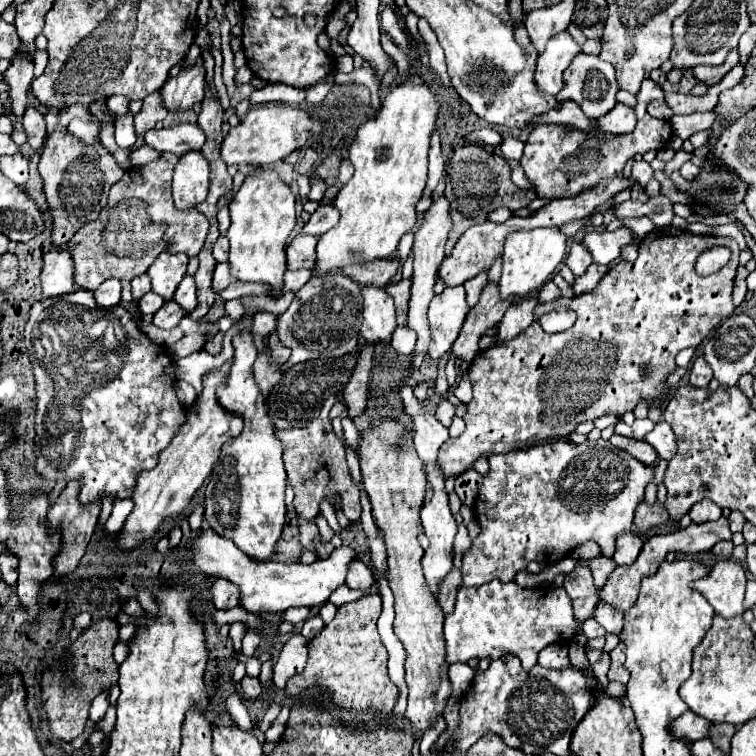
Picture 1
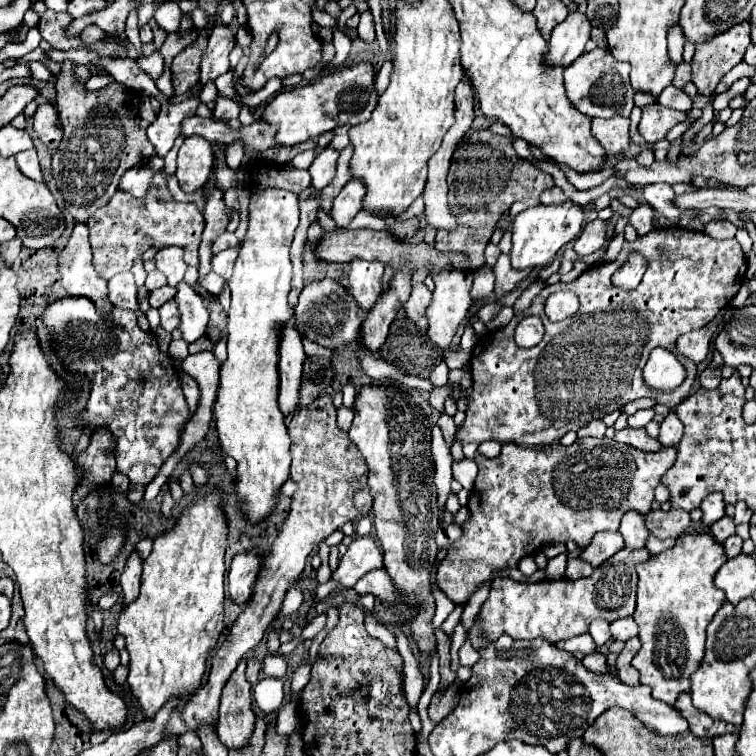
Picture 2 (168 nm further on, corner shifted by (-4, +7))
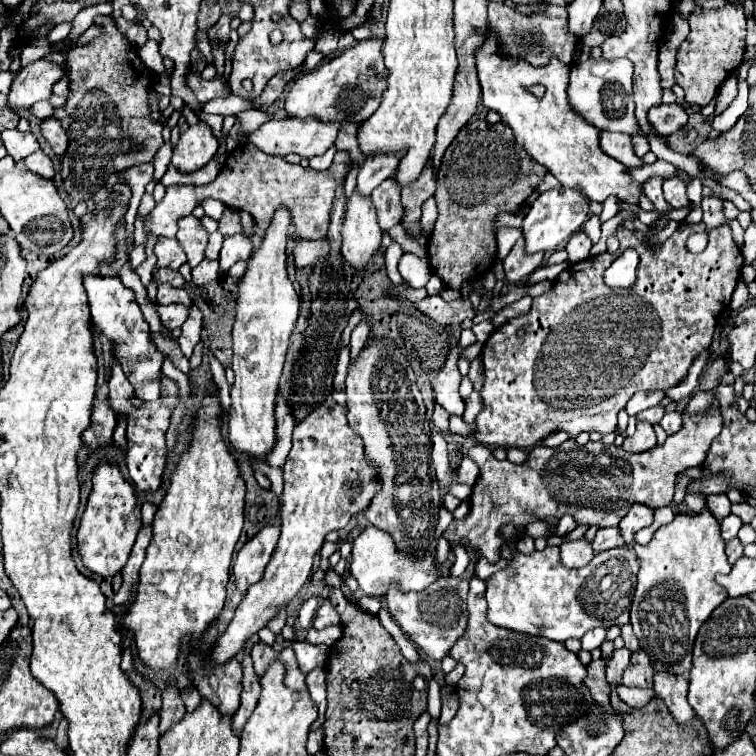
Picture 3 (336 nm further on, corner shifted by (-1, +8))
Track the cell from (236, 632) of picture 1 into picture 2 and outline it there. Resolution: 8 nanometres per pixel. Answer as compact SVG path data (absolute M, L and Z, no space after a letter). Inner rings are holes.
M242 659L222 689L216 733L226 747L246 747L254 731L254 719L252 685L246 681L246 661Z

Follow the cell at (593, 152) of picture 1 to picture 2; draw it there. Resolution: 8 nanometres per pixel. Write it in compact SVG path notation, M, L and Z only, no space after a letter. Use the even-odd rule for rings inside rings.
M652 103L652 105L642 107L642 121L638 129L642 137L646 139L646 143L654 145L656 141L664 139L676 123L682 123L684 119L686 119L684 111L666 109L660 103Z

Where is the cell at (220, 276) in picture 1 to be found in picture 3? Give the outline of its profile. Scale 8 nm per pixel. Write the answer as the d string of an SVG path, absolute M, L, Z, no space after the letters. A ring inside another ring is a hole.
M235 234L235 236L229 236L225 238L223 242L223 248L221 248L221 256L219 256L219 266L221 266L221 272L225 274L235 262L239 260L247 260L249 254L253 250L253 244L247 236L243 234Z

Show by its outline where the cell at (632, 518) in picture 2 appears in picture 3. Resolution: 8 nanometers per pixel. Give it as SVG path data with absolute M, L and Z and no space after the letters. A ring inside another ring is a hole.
M633 504L629 508L629 512L625 514L625 518L621 518L621 522L619 522L619 530L621 530L625 544L633 542L633 536L637 530L651 526L651 524L653 524L653 510L643 504Z

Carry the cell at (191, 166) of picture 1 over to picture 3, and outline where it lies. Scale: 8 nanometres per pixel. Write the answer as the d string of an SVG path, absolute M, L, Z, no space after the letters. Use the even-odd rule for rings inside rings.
M199 122L197 126L189 126L189 130L181 134L181 138L173 150L171 164L183 174L197 172L215 156L217 146L219 146L219 142L213 136L211 128L203 122Z

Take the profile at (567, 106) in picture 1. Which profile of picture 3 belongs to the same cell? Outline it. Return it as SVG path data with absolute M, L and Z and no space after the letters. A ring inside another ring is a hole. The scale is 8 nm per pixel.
M603 130L601 132L601 150L625 166L643 166L643 164L651 164L657 160L655 156L637 158L633 152L633 146L631 146L631 136L621 134L621 132Z

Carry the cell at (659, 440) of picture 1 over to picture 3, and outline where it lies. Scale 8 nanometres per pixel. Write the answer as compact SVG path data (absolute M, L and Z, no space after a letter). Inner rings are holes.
M665 412L665 416L661 418L661 428L667 432L667 434L673 434L681 428L681 414L679 412Z

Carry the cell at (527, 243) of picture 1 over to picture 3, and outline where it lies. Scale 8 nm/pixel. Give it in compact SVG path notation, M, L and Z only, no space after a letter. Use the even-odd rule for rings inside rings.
M555 188L539 194L539 198L531 204L529 212L523 218L523 238L525 238L525 252L535 254L535 252L551 252L557 250L563 242L571 238L587 220L587 196L583 196L579 190L571 188Z

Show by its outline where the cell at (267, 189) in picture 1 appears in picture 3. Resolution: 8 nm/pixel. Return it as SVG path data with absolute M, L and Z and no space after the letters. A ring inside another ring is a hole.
M283 206L273 214L273 222L265 230L265 236L261 240L259 248L253 248L251 260L247 264L245 274L239 282L239 292L235 300L235 322L233 322L233 372L235 382L231 386L231 410L227 412L227 440L237 452L245 452L251 458L263 460L267 458L269 450L275 446L275 396L279 390L279 378L285 364L285 354L289 346L289 338L295 330L297 316L299 316L299 300L293 290L293 284L287 276L287 264L285 264L285 246L289 238L289 226L293 214L289 214Z

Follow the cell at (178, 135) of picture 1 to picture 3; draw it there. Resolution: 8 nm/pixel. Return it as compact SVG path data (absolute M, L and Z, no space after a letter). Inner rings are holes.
M285 118L285 120L269 120L261 124L257 130L245 134L245 144L253 144L265 154L273 156L287 156L287 154L299 154L301 158L313 158L323 154L329 146L333 146L337 136L339 124L325 124L317 122L313 118L309 120L297 120L297 118Z

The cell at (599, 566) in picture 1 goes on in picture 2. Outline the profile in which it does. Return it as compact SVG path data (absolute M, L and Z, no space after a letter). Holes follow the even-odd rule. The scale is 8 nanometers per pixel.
M618 531L616 533L596 533L592 543L584 549L584 553L580 557L584 561L592 563L592 567L600 567L600 563L604 563L604 559L612 557L622 547L624 547L624 541Z

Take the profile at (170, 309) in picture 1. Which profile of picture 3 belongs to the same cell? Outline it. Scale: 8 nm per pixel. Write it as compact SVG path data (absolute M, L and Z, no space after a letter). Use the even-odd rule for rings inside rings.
M167 304L167 306L157 306L157 312L159 312L159 316L161 316L161 322L169 328L169 330L173 330L173 328L179 328L183 322L185 322L185 318L187 318L187 308L185 306L181 306L181 304Z

